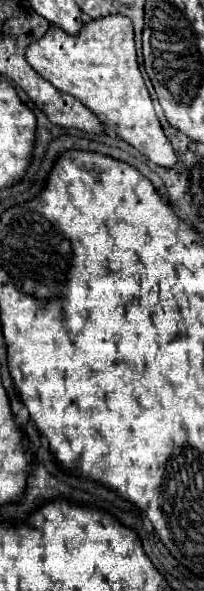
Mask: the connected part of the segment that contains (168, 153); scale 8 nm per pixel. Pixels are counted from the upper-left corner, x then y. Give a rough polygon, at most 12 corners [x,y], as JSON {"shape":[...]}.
{"shape":[[57,26],[27,62],[153,164],[177,162],[133,26]]}

